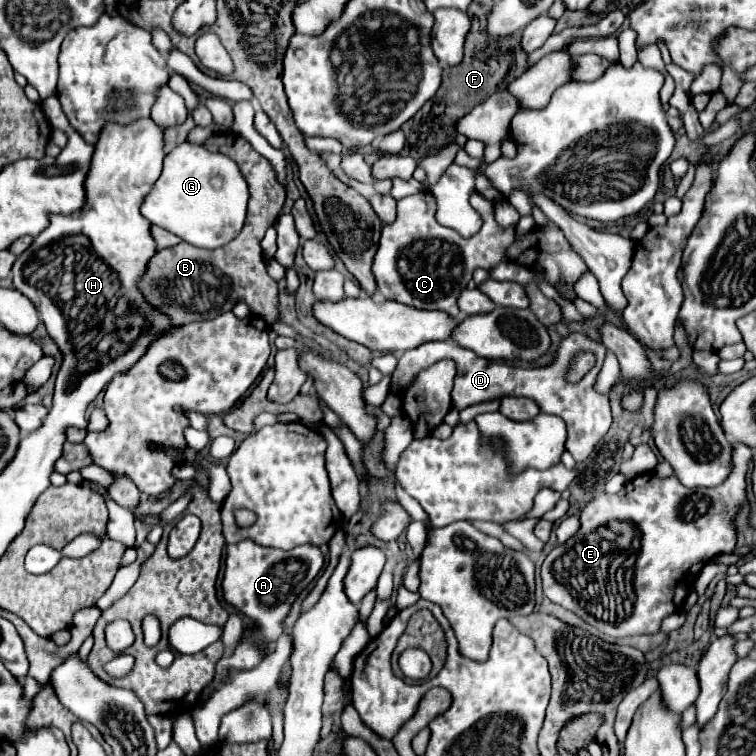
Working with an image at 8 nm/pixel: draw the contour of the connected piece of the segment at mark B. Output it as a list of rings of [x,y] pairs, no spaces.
[[[219,133],[211,135],[203,143],[203,147],[213,153],[223,153],[239,165],[251,193],[245,225],[231,243],[213,251],[189,243],[179,243],[171,249],[159,249],[157,255],[149,261],[149,269],[141,281],[141,291],[145,299],[153,307],[169,315],[175,325],[215,319],[217,315],[231,311],[239,301],[245,301],[251,313],[263,317],[269,325],[273,325],[275,321],[279,321],[279,291],[277,283],[267,273],[259,243],[267,227],[271,227],[279,217],[279,211],[285,203],[285,189],[279,185],[271,163],[261,157],[243,137],[235,133]]]

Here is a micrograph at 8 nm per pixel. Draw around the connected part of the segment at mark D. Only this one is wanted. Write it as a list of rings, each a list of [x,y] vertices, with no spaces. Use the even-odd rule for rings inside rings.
[[[571,333],[559,347],[557,359],[547,365],[547,367],[535,367],[535,369],[523,369],[523,367],[509,367],[505,363],[495,363],[485,357],[477,357],[473,351],[453,343],[453,341],[431,341],[423,343],[421,347],[409,349],[403,353],[399,359],[397,369],[393,371],[393,387],[405,389],[411,381],[413,375],[417,375],[419,369],[426,369],[433,363],[441,359],[453,359],[457,365],[457,377],[455,377],[455,389],[453,389],[453,405],[455,409],[465,409],[483,401],[493,401],[493,399],[503,399],[503,397],[529,397],[535,399],[537,405],[541,407],[543,413],[553,413],[565,419],[569,439],[567,439],[567,451],[573,455],[577,463],[585,461],[593,447],[599,443],[599,439],[607,433],[611,425],[611,407],[609,407],[609,397],[603,393],[595,391],[595,381],[601,371],[603,359],[605,359],[605,347],[599,341],[591,341],[589,337],[581,333]],[[581,351],[591,351],[595,355],[595,365],[591,371],[577,383],[567,381],[567,371],[571,367],[571,361],[581,353]]]

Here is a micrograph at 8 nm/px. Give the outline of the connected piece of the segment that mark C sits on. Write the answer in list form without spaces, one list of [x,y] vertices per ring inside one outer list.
[[[429,191],[417,193],[417,195],[409,195],[401,201],[397,201],[397,219],[391,225],[383,225],[381,229],[381,239],[379,239],[379,249],[377,255],[373,257],[373,275],[375,275],[375,283],[377,283],[377,295],[381,295],[383,299],[393,299],[399,303],[409,303],[411,307],[417,309],[441,309],[453,317],[459,315],[459,307],[457,307],[457,297],[459,293],[467,287],[467,283],[473,277],[475,269],[493,269],[495,265],[499,265],[505,257],[505,249],[515,241],[515,229],[501,229],[493,217],[493,203],[483,199],[479,193],[473,193],[473,207],[475,211],[481,215],[483,219],[483,227],[479,233],[475,233],[473,237],[465,239],[459,233],[455,233],[449,227],[443,227],[435,221],[435,199]]]

